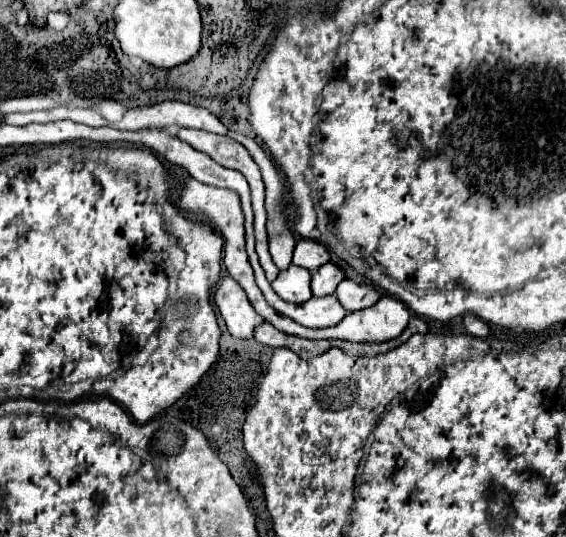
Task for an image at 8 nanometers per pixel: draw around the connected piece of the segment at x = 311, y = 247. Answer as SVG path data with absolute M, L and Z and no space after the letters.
M300 239L296 243L294 257L292 257L292 263L294 265L304 267L308 271L316 271L324 263L328 263L328 261L330 261L330 253L326 251L324 245L316 243L316 241L310 241L310 239Z

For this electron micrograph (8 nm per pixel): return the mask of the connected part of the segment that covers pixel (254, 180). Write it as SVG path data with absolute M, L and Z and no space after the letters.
M180 129L178 131L178 137L186 143L190 143L194 149L210 155L216 163L222 163L224 167L230 167L230 169L236 169L240 171L248 185L250 185L250 191L252 191L252 211L254 211L254 237L256 237L256 253L260 257L260 265L266 273L266 279L272 283L276 277L278 277L278 267L272 263L272 257L268 253L268 235L266 235L266 211L264 211L264 183L262 183L262 177L260 177L260 169L258 165L254 163L254 159L250 157L250 153L246 151L244 145L240 145L238 141L226 137L226 135L216 135L216 133L210 133L210 131L196 131L196 129Z

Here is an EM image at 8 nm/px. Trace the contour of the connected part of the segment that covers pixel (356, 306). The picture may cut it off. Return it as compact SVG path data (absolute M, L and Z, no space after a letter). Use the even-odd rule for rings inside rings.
M344 279L338 289L336 289L336 297L340 301L340 305L354 313L354 311L360 311L360 309L366 309L366 307L372 307L378 299L380 299L380 293L376 291L376 287L372 285L366 285L366 283L354 283L350 279Z

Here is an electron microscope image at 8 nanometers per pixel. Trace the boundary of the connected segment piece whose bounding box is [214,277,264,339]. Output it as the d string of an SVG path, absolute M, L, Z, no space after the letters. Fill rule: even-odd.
M224 277L222 283L216 287L214 301L220 309L222 319L226 321L230 335L236 339L252 339L254 329L264 321L252 309L246 293L242 293L242 287L230 277Z

